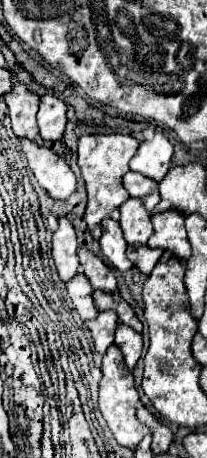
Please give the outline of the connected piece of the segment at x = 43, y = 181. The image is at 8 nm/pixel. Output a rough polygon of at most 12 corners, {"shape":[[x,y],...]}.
{"shape":[[20,138],[38,184],[66,200],[76,190],[68,162]]}

